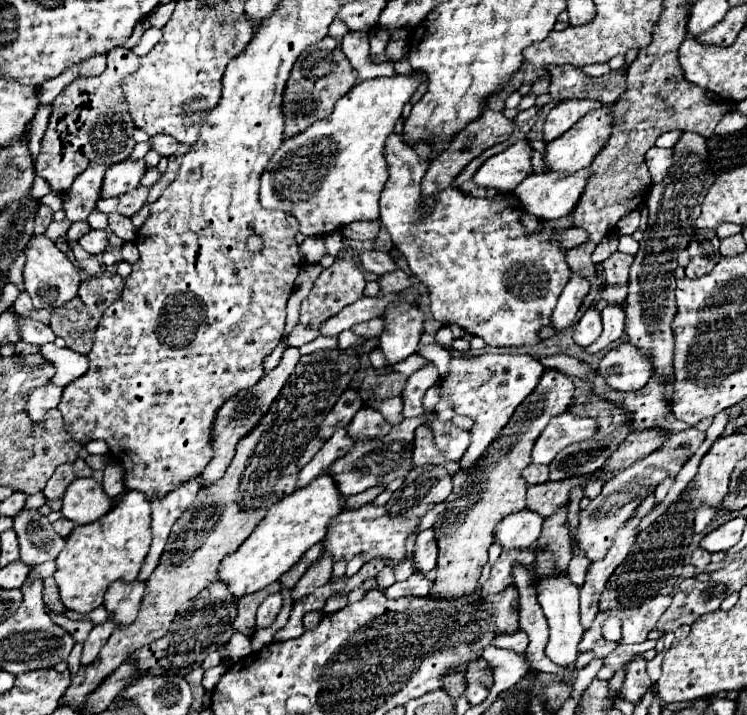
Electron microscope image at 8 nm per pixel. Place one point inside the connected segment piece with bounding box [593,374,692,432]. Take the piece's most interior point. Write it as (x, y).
(649, 407)

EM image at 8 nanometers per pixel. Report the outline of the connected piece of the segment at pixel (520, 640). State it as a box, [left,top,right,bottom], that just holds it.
[493,632,529,650]

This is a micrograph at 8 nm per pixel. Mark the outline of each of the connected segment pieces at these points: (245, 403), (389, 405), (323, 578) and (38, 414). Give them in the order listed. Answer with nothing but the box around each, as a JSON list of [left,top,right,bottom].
[[201,348,301,484],[369,396,403,426],[291,554,333,604],[25,382,63,426]]

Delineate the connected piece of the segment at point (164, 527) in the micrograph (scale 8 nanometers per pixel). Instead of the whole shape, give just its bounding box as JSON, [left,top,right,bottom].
[137,480,201,582]

